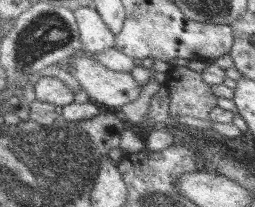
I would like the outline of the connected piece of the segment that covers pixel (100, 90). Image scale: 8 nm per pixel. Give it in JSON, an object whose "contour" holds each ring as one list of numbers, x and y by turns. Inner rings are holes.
{"contour":[[82,52,72,60,72,74,88,93,89,101,97,101,108,109,119,110,135,101,142,89,130,72,110,71]]}

